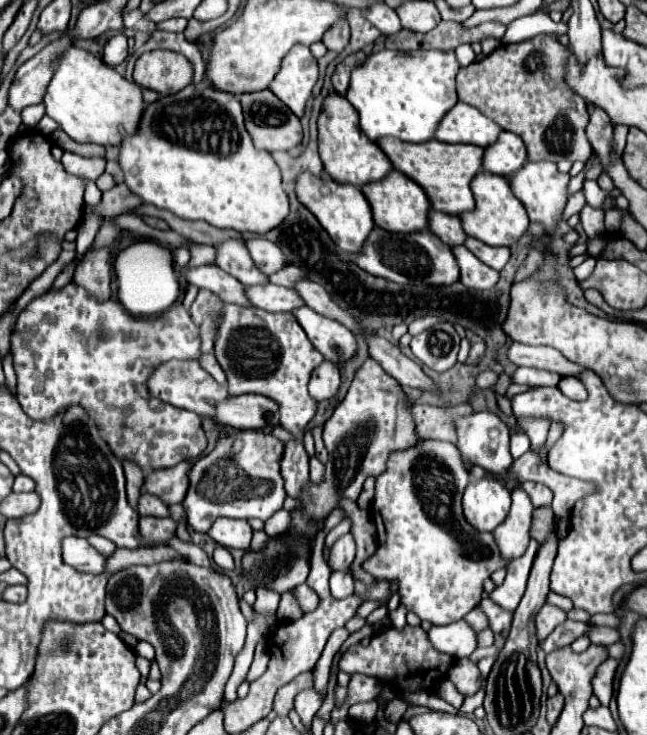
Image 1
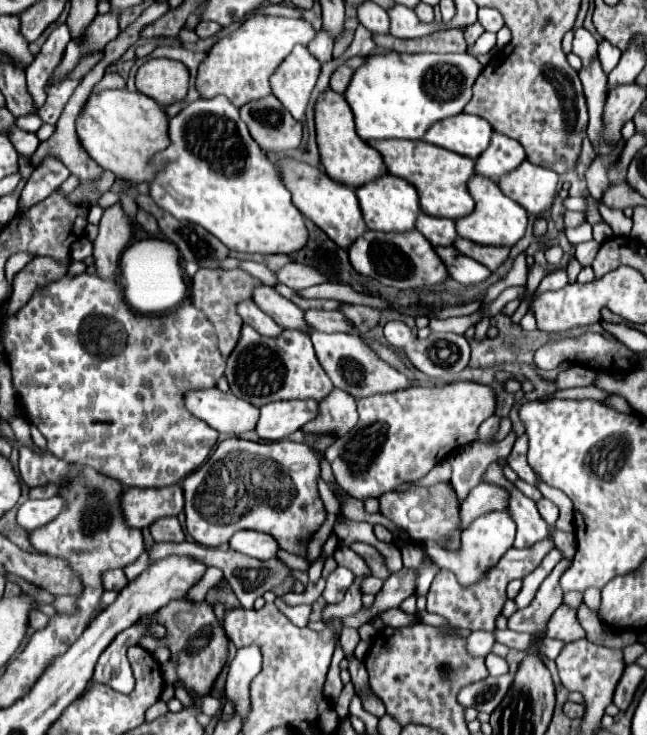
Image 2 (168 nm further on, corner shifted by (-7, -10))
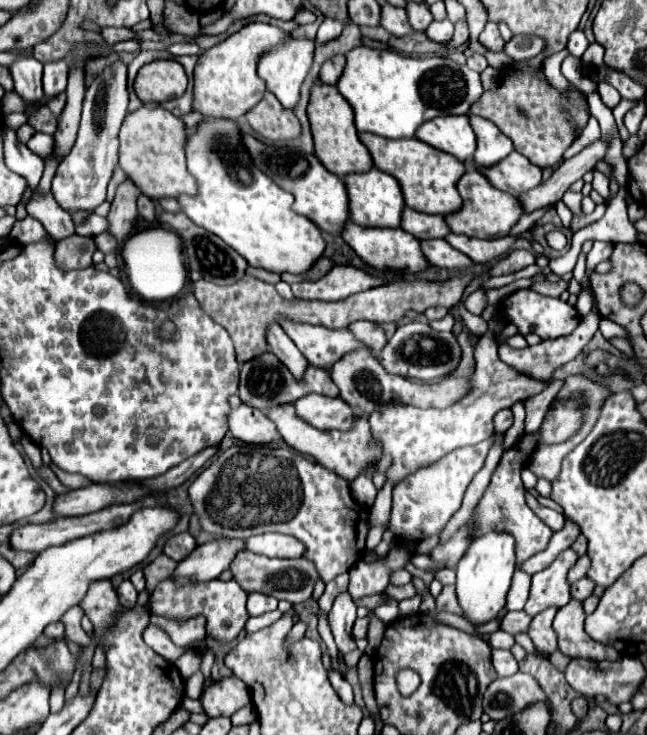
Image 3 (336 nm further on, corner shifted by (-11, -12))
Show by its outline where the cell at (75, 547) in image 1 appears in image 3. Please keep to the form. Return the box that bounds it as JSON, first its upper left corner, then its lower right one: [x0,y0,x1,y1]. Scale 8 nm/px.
[117,580,137,606]

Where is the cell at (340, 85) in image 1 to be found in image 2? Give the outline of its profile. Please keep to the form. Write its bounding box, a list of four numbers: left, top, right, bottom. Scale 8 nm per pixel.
[331,58,361,94]

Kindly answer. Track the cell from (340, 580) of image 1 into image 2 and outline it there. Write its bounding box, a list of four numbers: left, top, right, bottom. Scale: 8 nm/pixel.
[361,576,383,594]

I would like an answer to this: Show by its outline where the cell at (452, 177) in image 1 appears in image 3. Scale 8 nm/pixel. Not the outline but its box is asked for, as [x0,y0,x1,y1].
[359,132,465,216]

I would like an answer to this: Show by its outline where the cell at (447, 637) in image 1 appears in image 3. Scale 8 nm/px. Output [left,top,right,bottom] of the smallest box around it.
[489,630,515,649]

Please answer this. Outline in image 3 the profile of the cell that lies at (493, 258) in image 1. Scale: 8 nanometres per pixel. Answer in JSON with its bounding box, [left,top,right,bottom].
[445,231,544,262]

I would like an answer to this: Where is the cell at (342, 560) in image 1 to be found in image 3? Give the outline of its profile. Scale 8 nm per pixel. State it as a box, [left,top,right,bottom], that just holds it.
[327,592,357,652]

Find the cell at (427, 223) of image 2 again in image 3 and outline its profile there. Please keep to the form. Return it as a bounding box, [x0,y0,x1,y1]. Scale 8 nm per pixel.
[401,208,451,240]

